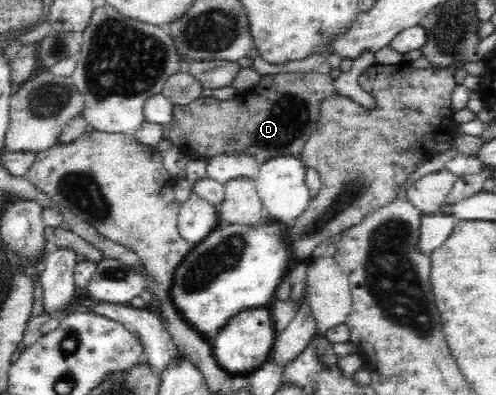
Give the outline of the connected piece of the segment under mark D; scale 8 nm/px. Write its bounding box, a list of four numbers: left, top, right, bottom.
[162,74,336,165]

